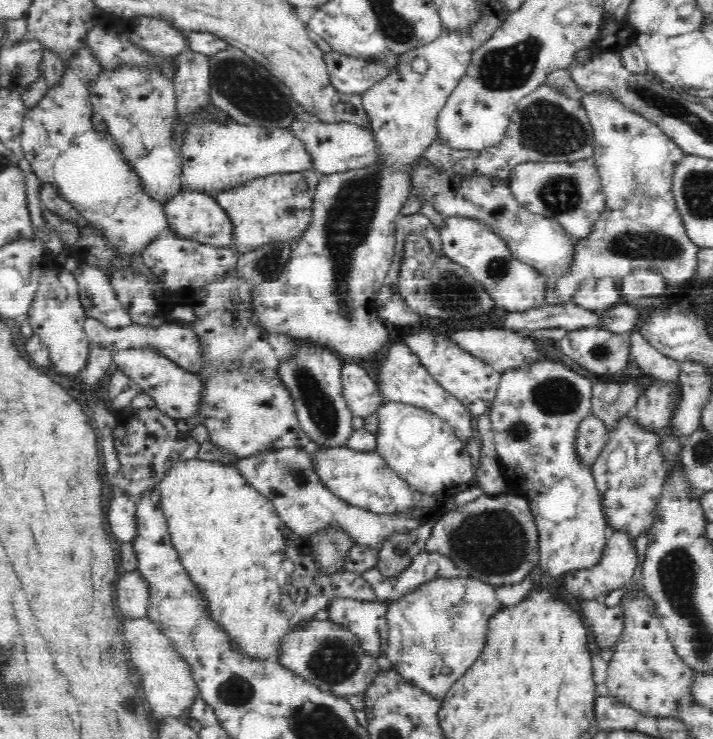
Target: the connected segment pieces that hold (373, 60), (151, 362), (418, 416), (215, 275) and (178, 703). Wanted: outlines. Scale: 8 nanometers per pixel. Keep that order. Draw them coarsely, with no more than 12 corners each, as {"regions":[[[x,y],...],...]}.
{"regions":[[[331,51],[331,83],[361,95],[396,70],[400,56]],[[149,344],[113,365],[170,418],[188,418],[200,375]],[[394,401],[377,451],[420,492],[455,495],[474,477],[446,421]],[[171,233],[140,256],[160,286],[193,293],[240,253]],[[148,618],[128,620],[130,660],[152,714],[198,698],[190,667]]]}

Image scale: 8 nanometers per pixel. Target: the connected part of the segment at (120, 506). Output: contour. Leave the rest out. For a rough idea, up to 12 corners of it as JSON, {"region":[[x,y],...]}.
{"region":[[111,494],[108,524],[118,542],[138,538],[137,503]]}

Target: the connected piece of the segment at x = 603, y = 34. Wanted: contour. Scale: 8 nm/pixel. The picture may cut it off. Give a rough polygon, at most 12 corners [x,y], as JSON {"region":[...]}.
{"region":[[603,12],[603,22],[590,47],[599,54],[621,54],[640,34],[629,13]]}

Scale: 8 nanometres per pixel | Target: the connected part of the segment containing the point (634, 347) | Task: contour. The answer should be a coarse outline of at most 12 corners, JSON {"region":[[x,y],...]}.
{"region":[[639,333],[629,353],[653,380],[676,380],[680,365]]}

